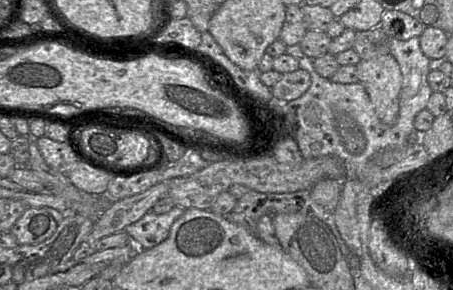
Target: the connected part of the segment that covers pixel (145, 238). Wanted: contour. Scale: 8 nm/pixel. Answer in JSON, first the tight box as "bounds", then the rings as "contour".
{"bounds":[124,206,185,250],"contour":[[[174,206],[165,214],[149,211],[124,231],[140,250],[151,249],[168,238],[172,224],[184,213],[185,209],[179,206]]]}

